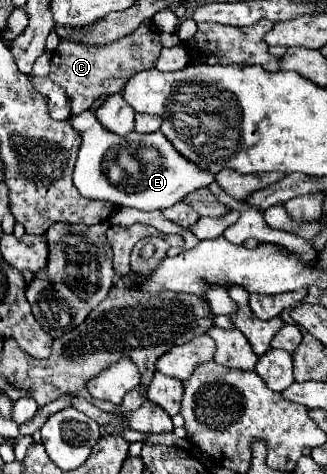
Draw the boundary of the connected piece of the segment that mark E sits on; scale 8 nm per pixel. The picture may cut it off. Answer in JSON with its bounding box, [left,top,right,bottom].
[68,111,214,211]

